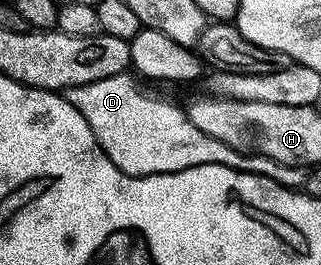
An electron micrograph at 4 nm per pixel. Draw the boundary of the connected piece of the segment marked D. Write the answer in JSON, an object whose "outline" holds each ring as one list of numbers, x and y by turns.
{"outline":[[116,71,108,79,74,85,64,93,66,101,72,103,72,107,84,115,88,127,92,127,92,135,96,135,96,143,100,143,104,155,108,155,120,171,133,177,147,177,157,173,179,173,188,167,223,165,241,173,267,177,287,187,305,186,305,168,276,163,276,159,261,157,259,153,241,153,220,143,220,139,212,139,212,135,204,135,204,131,190,121,183,106,181,109,145,93,138,86,139,78,127,73]]}

